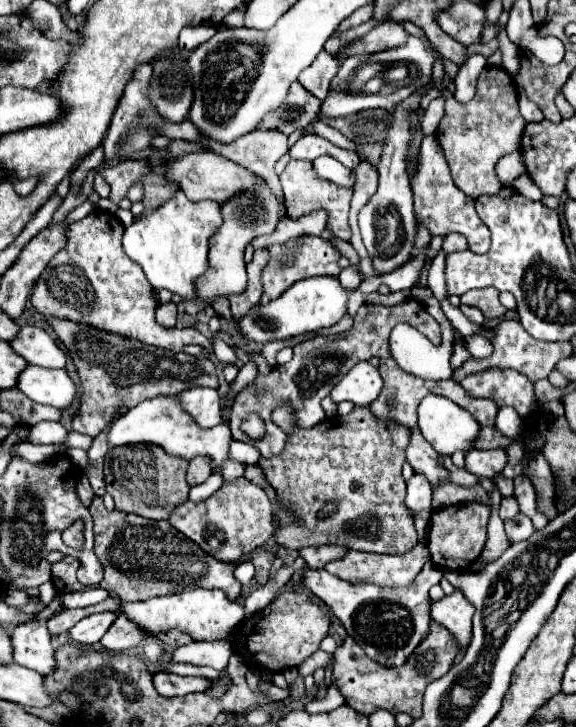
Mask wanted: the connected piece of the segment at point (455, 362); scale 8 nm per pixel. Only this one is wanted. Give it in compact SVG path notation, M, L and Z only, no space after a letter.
M454 330L454 335L457 340L454 344L454 351L451 357L451 367L453 370L461 367L462 364L471 357L471 354L466 350L465 347L463 347L459 341L459 339L462 338L462 335L457 330Z

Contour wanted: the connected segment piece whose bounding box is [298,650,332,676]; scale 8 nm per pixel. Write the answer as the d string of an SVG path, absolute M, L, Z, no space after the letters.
M316 650L312 656L308 656L308 658L298 666L298 672L300 672L302 676L308 676L308 674L314 674L316 668L326 668L328 662L332 662L332 654L322 652L322 650Z

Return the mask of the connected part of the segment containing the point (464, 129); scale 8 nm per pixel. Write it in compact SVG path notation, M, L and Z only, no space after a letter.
M486 66L482 70L476 94L470 102L460 103L453 96L446 98L444 118L436 128L436 140L444 150L456 186L474 200L482 194L496 194L502 188L494 170L496 162L520 148L524 128L526 122L518 112L516 84L500 66Z

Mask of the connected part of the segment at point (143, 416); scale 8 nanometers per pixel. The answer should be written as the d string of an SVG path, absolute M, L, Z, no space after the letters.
M154 396L150 400L140 402L138 406L130 408L128 414L120 416L110 432L108 442L112 446L130 446L130 444L154 444L160 446L164 452L168 452L174 458L192 460L196 456L210 458L212 472L220 472L224 482L232 482L236 478L244 476L244 464L228 458L228 448L232 442L232 434L228 426L216 426L216 428L200 428L196 420L180 406L178 396Z

